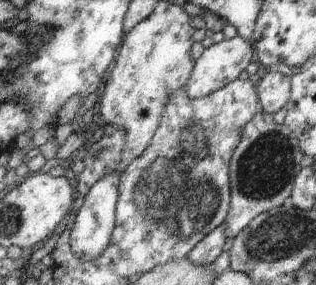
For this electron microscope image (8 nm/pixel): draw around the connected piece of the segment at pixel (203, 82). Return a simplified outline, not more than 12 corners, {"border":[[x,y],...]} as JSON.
{"border":[[235,36],[195,61],[184,87],[206,97],[240,77],[254,57]]}

